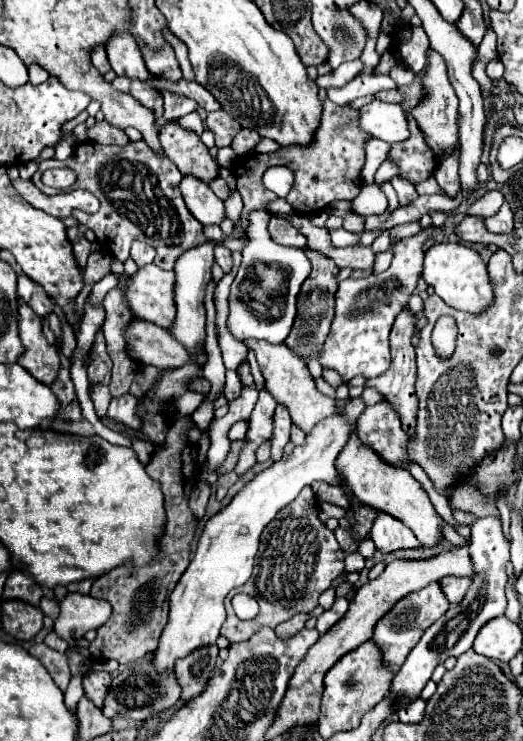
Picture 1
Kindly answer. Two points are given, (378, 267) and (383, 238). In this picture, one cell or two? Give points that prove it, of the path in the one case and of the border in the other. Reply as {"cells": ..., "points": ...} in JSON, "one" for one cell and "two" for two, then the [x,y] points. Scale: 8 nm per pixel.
{"cells":"two","points":[[375,254],[381,254],[381,252],[389,250],[389,246],[391,246],[391,240]]}

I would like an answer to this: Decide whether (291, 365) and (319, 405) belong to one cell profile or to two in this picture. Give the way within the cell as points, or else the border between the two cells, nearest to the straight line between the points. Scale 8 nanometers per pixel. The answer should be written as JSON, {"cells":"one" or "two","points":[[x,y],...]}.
{"cells":"one","points":[[304,385]]}

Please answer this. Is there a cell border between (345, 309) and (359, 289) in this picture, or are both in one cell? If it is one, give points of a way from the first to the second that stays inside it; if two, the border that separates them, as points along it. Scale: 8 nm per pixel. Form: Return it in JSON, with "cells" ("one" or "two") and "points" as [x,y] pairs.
{"cells":"one","points":[[347,297]]}

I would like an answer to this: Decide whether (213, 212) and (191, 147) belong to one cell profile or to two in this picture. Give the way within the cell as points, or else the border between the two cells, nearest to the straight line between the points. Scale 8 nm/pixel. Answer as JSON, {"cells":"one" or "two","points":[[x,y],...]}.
{"cells":"two","points":[[183,175],[197,176],[198,179],[201,179],[203,180],[203,182],[208,183]]}

